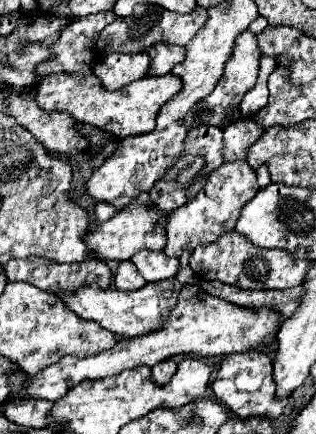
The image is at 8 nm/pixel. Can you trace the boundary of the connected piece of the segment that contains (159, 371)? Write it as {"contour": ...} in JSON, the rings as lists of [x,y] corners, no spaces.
{"contour":[[[170,359],[168,361],[162,361],[162,363],[158,363],[158,365],[152,367],[152,377],[154,377],[154,381],[158,385],[166,385],[172,379],[174,373],[176,373],[176,363],[170,361]]]}

